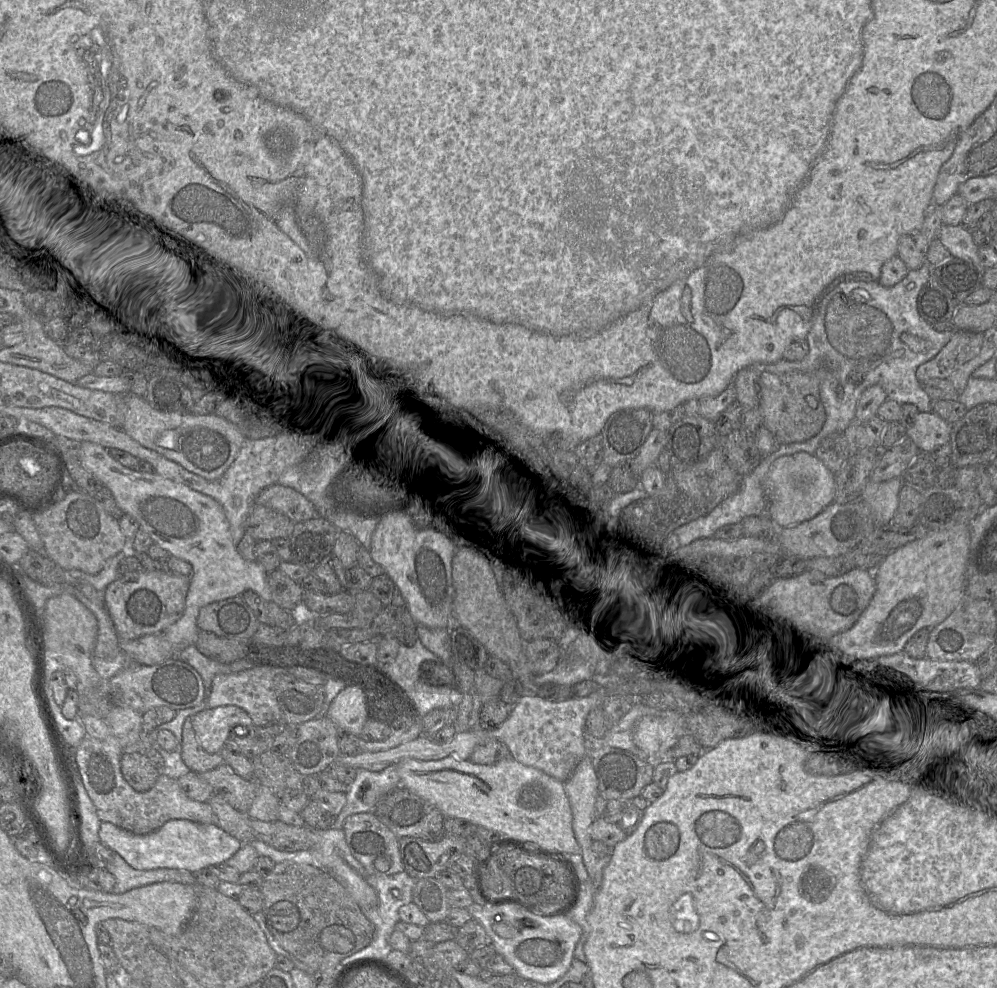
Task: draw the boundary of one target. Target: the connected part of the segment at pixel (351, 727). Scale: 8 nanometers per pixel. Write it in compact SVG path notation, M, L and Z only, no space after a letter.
M345 686L330 703L326 717L338 728L360 736L368 719L366 700L362 691L356 686Z

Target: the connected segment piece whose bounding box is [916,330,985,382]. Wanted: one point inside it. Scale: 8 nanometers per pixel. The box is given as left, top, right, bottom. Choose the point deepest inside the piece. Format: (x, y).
(963, 346)

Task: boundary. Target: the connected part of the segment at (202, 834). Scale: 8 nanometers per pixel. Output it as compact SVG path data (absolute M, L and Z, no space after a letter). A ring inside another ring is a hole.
M185 819L169 820L156 831L146 835L133 834L112 823L101 822L99 839L104 846L118 853L134 869L169 868L188 870L192 873L226 862L242 845L240 840L215 824L201 824Z

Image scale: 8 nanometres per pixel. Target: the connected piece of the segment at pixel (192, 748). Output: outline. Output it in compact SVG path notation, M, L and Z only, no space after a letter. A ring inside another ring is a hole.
M192 716L182 727L181 758L190 771L197 774L212 770L223 763L220 753L207 753L198 742L192 727Z

